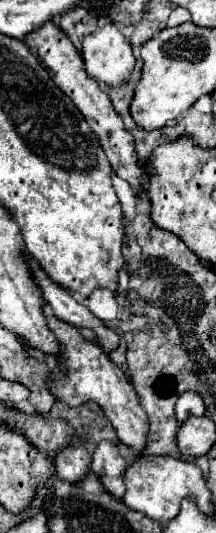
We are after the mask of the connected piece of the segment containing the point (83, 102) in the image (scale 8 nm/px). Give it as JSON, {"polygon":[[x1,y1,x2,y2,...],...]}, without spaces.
{"polygon":[[48,21,46,25,42,25,42,29,36,29,34,33,30,33,30,37,26,37,24,41,30,47,30,53,34,53,38,57,38,61,42,63,42,67,50,73,50,79,62,89,62,93,66,93,74,105,82,111,86,123,90,125,90,129,96,133,96,137,100,139,100,145,110,161,110,165,114,167,114,171,126,179,134,191,140,187,140,175,144,173,144,169,138,165,138,157,134,153,134,139,132,135,124,129,124,123,120,119,120,115,112,109,112,103,106,95,106,91,102,87,98,87,98,83,94,79,90,79,84,71,84,63,80,53,74,49,74,43,70,41,70,37,54,23]]}

